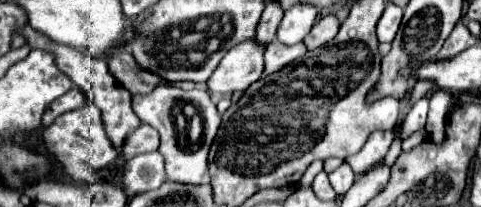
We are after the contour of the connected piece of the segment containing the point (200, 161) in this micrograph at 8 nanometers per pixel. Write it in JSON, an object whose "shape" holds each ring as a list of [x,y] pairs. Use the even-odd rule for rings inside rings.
{"shape":[[[162,85],[162,87],[156,87],[148,95],[132,95],[132,107],[134,107],[134,113],[140,117],[142,123],[158,129],[158,133],[160,133],[160,149],[158,151],[164,155],[166,175],[168,175],[170,181],[210,183],[208,147],[212,145],[212,139],[216,137],[222,119],[218,115],[216,103],[212,101],[212,97],[208,95],[206,89],[198,87],[198,89],[192,89],[192,91],[184,91],[184,89],[178,89],[178,87]],[[188,103],[194,107],[192,121],[188,121],[186,125],[178,125],[176,113],[182,111],[182,107],[188,105]]]}

